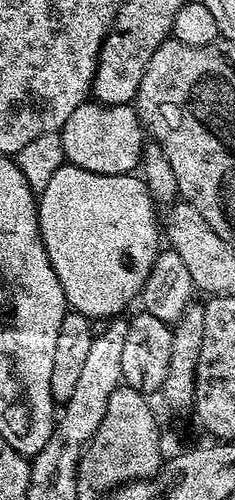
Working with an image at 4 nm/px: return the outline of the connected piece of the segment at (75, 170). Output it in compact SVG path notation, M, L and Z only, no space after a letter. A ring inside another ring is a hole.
M65 162L57 170L57 174L53 174L53 178L49 178L49 186L45 186L43 192L38 193L37 203L39 205L39 229L41 230L41 238L45 250L49 254L49 262L51 269L57 274L57 282L61 282L61 290L65 290L65 298L68 305L74 311L81 313L82 316L88 318L96 318L95 316L107 316L103 318L115 318L120 315L119 312L131 299L138 297L142 293L145 286L145 278L149 278L149 270L153 270L153 262L155 256L161 250L161 224L155 221L155 211L157 205L151 199L149 190L143 184L142 179L138 175L130 174L124 176L110 176L109 174L91 173L89 170L78 168L77 165Z

